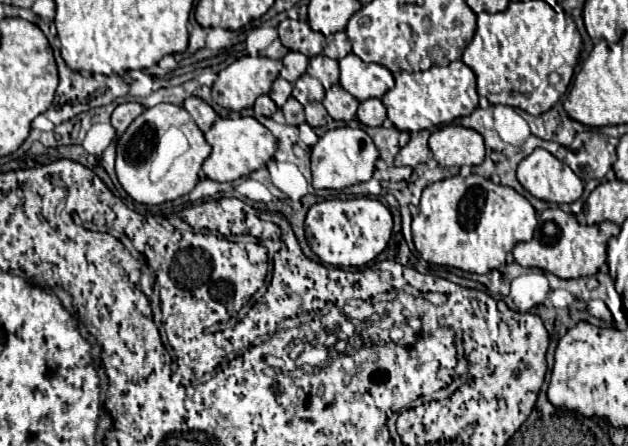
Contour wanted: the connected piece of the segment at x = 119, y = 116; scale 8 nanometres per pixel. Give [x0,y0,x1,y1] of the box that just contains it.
[111,101,143,135]

